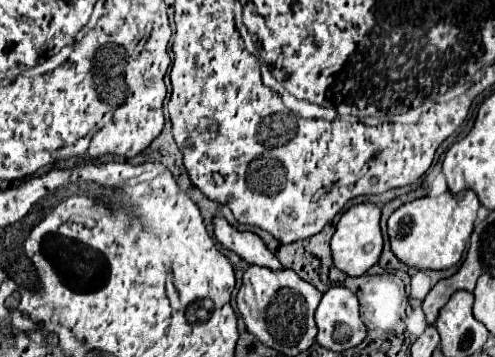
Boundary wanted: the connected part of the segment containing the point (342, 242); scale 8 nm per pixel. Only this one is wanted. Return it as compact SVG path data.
M360 202L360 204L352 204L342 216L340 222L336 224L336 232L332 236L332 256L334 256L334 264L350 274L350 276L360 276L366 274L378 260L384 248L384 236L380 230L380 208L376 204L370 202Z

